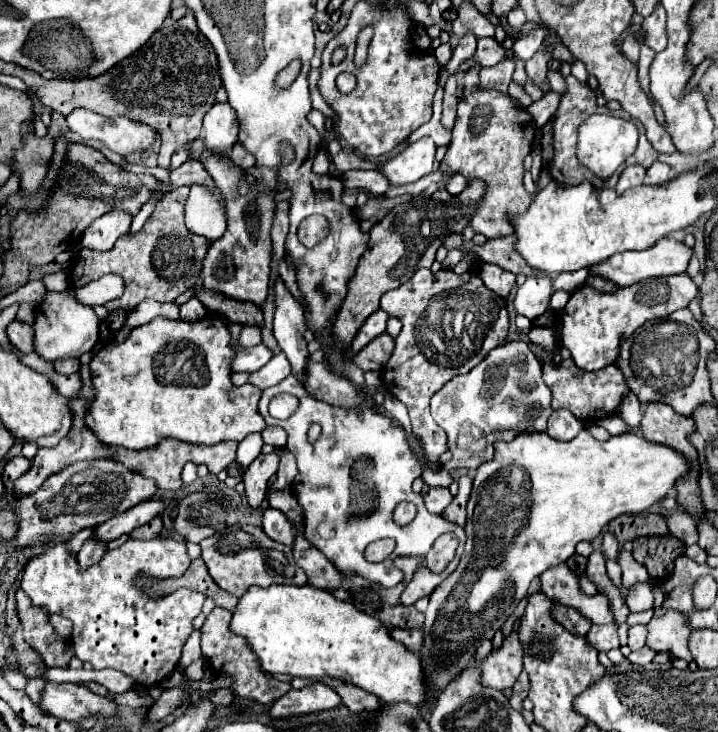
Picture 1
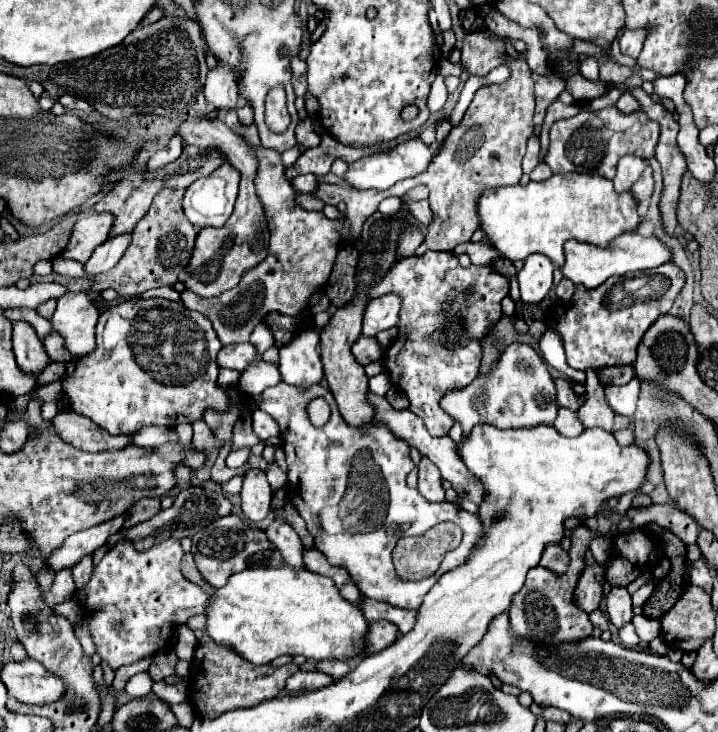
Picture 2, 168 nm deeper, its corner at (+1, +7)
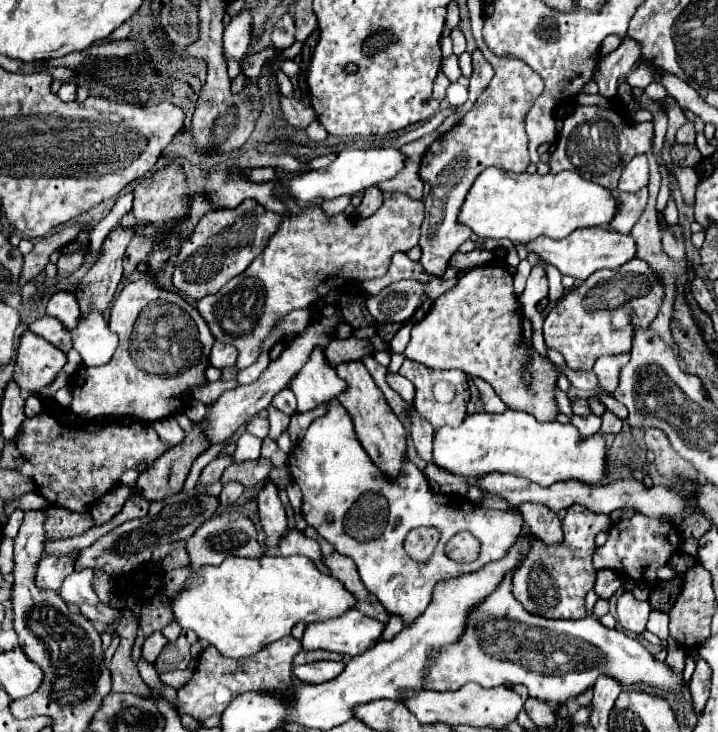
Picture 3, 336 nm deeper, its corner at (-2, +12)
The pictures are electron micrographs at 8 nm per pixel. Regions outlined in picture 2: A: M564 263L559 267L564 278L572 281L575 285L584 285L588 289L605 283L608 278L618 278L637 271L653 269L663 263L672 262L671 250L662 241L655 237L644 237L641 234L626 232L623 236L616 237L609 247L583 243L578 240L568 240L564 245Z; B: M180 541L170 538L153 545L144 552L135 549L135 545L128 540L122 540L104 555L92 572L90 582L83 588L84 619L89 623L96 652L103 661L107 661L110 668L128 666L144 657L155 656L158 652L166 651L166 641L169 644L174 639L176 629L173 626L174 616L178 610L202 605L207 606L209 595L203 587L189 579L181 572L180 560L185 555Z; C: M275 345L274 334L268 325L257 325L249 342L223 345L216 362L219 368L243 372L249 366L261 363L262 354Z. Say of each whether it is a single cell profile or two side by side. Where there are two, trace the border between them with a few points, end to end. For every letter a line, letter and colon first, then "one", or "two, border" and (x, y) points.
A: one
B: one
C: two, border (249, 341), (255, 348), (255, 357), (250, 364)

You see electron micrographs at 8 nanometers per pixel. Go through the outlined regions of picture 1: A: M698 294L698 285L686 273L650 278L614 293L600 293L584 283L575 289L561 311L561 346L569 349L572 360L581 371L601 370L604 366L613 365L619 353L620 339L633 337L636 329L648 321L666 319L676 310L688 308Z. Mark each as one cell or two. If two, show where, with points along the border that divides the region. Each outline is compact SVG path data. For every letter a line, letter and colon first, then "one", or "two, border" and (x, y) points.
A: one

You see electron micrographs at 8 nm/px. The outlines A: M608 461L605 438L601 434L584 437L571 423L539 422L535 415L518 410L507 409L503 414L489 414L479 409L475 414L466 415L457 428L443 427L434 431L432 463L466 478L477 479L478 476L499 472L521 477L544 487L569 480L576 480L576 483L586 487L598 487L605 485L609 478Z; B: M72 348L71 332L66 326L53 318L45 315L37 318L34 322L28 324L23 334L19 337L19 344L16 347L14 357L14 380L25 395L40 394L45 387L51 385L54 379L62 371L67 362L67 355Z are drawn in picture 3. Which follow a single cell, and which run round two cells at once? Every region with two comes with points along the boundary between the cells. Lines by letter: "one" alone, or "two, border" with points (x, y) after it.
A: one
B: two, border (28, 326), (40, 337), (43, 337), (65, 353)

